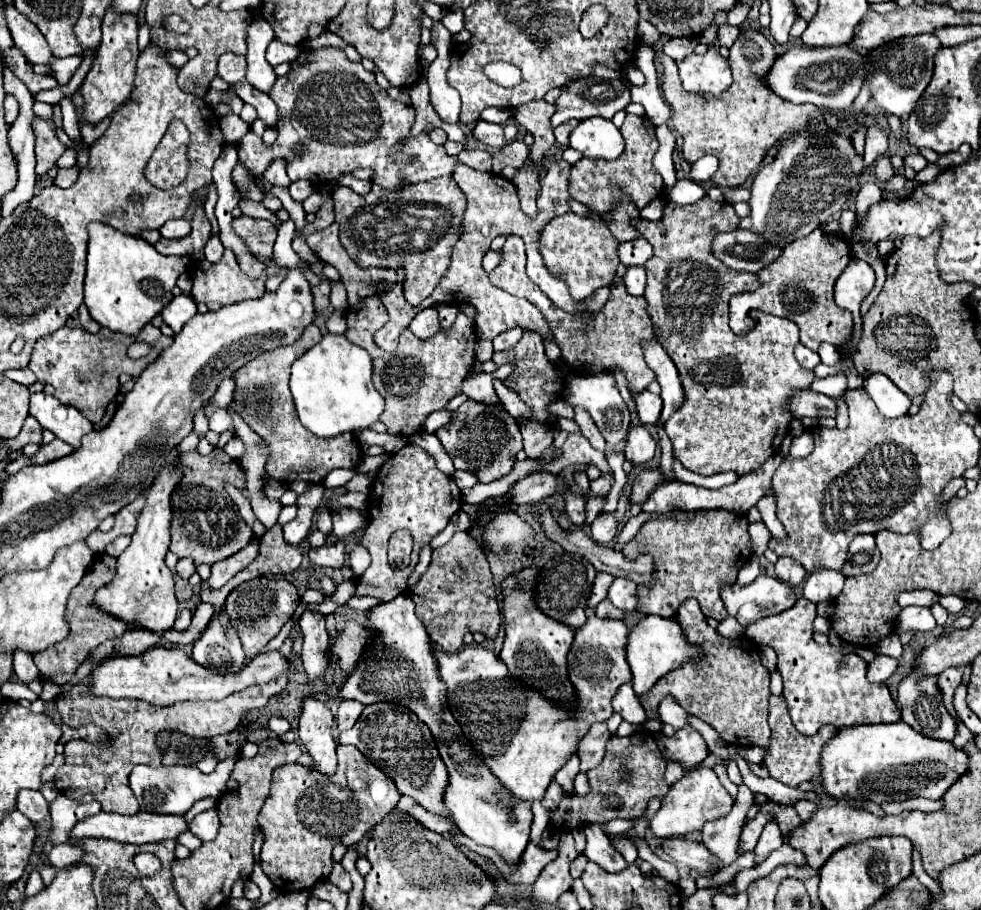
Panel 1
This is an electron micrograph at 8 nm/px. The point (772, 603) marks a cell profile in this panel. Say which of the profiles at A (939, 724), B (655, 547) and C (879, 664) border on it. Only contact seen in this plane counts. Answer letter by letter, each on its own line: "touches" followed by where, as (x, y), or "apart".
A: apart
B: touches (722, 599)
C: apart

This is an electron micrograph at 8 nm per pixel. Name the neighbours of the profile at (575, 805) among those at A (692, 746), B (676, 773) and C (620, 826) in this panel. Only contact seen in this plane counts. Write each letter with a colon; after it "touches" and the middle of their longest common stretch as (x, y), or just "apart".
A: touches (660, 748)
B: touches (664, 774)
C: touches (619, 818)

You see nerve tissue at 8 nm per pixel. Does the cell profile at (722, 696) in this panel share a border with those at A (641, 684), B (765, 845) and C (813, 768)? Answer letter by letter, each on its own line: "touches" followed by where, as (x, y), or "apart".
A: touches (685, 662)
B: apart
C: touches (768, 722)

